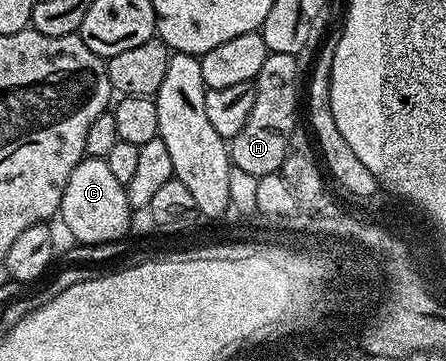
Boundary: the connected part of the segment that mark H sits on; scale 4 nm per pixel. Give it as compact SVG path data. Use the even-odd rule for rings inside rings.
M268 53L265 64L261 64L261 72L253 83L255 99L253 109L249 111L249 120L245 120L237 136L229 139L234 169L249 172L249 176L257 179L280 173L289 148L290 134L297 127L295 117L301 114L299 61L293 54Z

